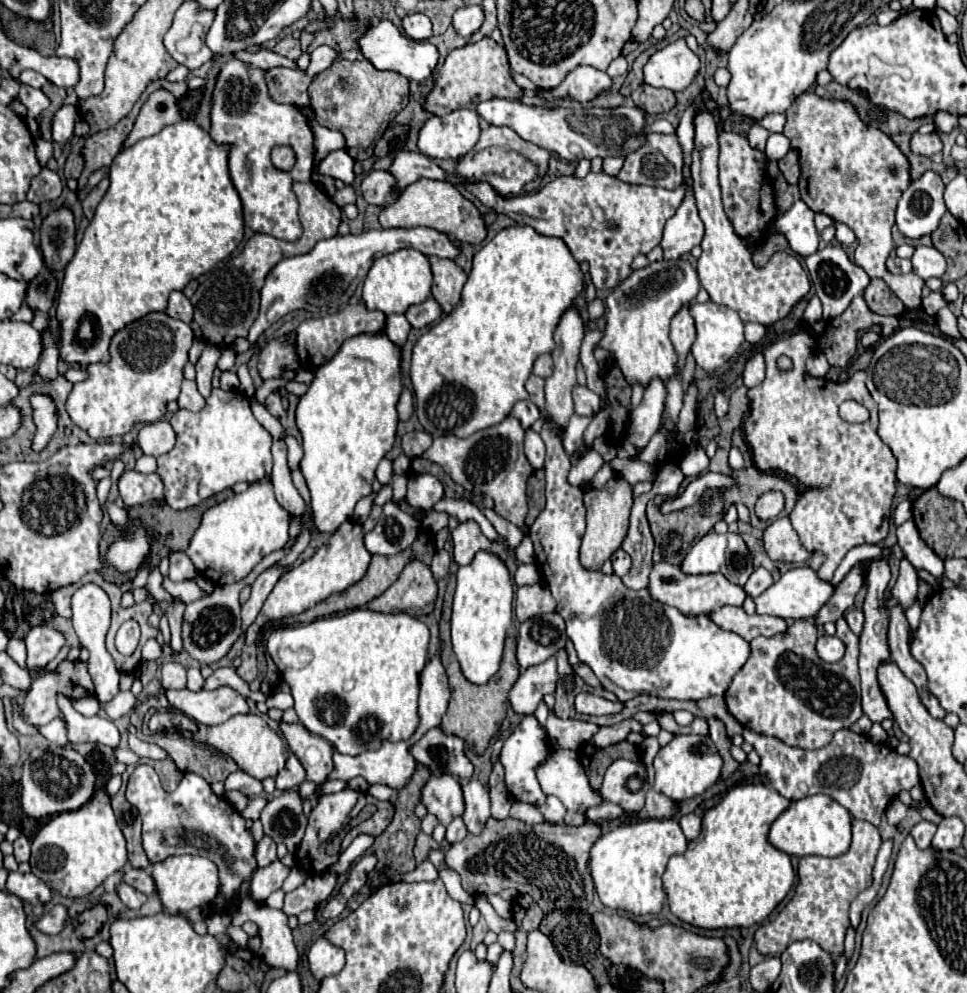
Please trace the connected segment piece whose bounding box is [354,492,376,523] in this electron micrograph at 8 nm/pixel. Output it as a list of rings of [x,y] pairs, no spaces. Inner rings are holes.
[[[372,492],[369,496],[361,499],[355,506],[354,518],[360,523],[363,523],[371,512],[373,507],[373,499],[376,493]]]

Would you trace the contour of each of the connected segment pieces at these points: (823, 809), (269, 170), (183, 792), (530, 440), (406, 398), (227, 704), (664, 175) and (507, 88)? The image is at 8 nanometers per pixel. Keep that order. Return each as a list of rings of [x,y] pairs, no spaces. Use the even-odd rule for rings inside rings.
[[[809,795],[793,801],[771,825],[769,843],[787,855],[821,855],[837,857],[849,849],[851,843],[851,813],[827,795]]]
[[[239,59],[221,65],[211,97],[211,129],[209,135],[217,145],[231,145],[229,173],[243,201],[245,225],[255,233],[267,233],[277,239],[297,241],[301,223],[297,217],[297,199],[293,181],[311,181],[313,175],[313,131],[307,115],[295,105],[275,103],[269,95],[265,71],[251,67]],[[273,145],[291,145],[297,161],[291,171],[279,171],[271,165],[269,153]]]
[[[139,765],[133,771],[125,797],[143,817],[143,849],[149,861],[157,863],[169,855],[209,857],[219,867],[221,887],[207,913],[213,915],[233,911],[237,901],[241,901],[243,881],[251,883],[257,871],[255,839],[243,815],[225,799],[219,799],[211,791],[211,785],[195,773],[185,773],[179,787],[173,793],[167,793],[159,783],[157,773],[149,765]]]
[[[527,429],[525,435],[525,455],[533,469],[543,469],[545,463],[545,443],[533,429]]]
[[[403,389],[403,393],[401,393],[397,411],[399,411],[399,421],[407,421],[413,413],[413,395],[407,389]]]
[[[219,687],[213,691],[165,691],[169,703],[183,711],[187,717],[191,717],[197,723],[203,725],[219,725],[227,721],[233,715],[249,713],[249,707],[245,699],[231,687]]]
[[[649,133],[647,145],[625,159],[617,177],[663,189],[679,187],[683,183],[683,149],[677,135]]]
[[[485,37],[477,43],[453,49],[443,67],[437,71],[433,89],[429,91],[423,109],[435,113],[437,107],[443,107],[447,111],[455,111],[461,107],[473,107],[475,103],[505,97],[505,99],[521,99],[523,89],[517,87],[509,75],[509,63],[505,57],[505,49],[499,47],[491,37]]]

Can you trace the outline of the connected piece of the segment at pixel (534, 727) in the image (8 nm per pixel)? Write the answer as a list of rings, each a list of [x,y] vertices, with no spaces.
[[[523,717],[521,723],[517,725],[517,729],[505,739],[503,749],[501,749],[501,763],[505,769],[505,783],[507,783],[507,791],[517,799],[517,801],[525,801],[531,805],[543,805],[545,803],[545,793],[541,791],[541,785],[537,783],[535,777],[535,767],[537,763],[541,763],[547,755],[547,743],[545,743],[545,731],[543,727],[537,723],[535,717]]]

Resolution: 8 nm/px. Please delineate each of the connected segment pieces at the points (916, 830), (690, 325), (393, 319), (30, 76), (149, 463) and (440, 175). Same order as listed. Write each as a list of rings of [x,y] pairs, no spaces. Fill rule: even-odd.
[[[921,821],[921,823],[917,823],[911,829],[911,835],[913,835],[913,839],[915,839],[915,843],[917,843],[919,849],[929,849],[935,831],[937,831],[937,825],[933,825],[929,821]]]
[[[683,305],[673,321],[671,321],[671,343],[679,355],[679,367],[683,369],[685,365],[685,355],[689,353],[693,341],[695,341],[695,323],[693,323],[693,317],[689,313],[689,305]]]
[[[389,315],[387,317],[387,323],[385,323],[385,333],[389,335],[389,339],[397,345],[403,345],[405,339],[407,339],[407,333],[409,333],[411,325],[409,321],[405,319],[405,315]]]
[[[31,69],[23,71],[23,73],[21,73],[21,77],[19,77],[19,81],[21,81],[21,83],[25,83],[25,85],[31,85],[31,87],[37,87],[37,89],[41,89],[41,87],[47,83],[47,79],[45,79],[41,73],[31,71]]]
[[[141,455],[135,463],[137,473],[153,473],[155,469],[157,469],[157,463],[155,463],[155,457],[151,457],[151,455]]]
[[[411,151],[395,153],[395,161],[389,171],[393,171],[393,175],[397,175],[401,189],[423,177],[441,179],[441,181],[445,181],[449,177],[433,159],[429,159],[421,153],[411,153]]]

